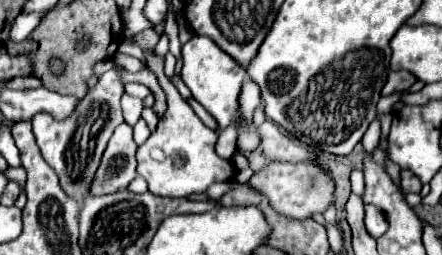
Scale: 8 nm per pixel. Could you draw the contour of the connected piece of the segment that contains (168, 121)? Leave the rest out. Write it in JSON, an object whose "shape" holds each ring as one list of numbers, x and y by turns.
{"shape":[[144,51,144,59,148,69,156,75,160,87,166,93,168,111,160,119,156,131,148,137,148,141,138,149,138,175,142,175,148,183,148,191,160,197,190,197,194,193,204,193,212,183,226,183,232,181,236,169,232,161,220,159,214,151,216,145,216,131,208,129,192,111,192,107,180,97,174,83,164,75,164,57,156,53]]}

